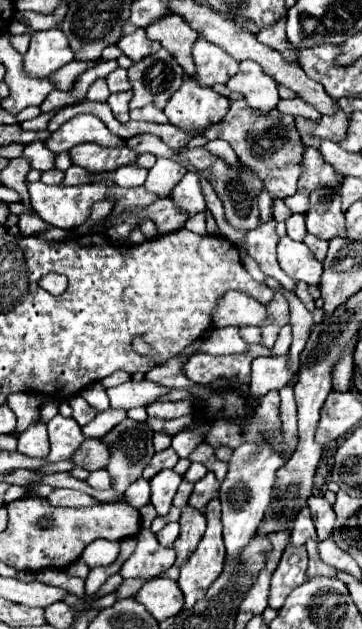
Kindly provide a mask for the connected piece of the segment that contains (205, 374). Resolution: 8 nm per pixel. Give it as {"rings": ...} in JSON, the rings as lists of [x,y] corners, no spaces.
{"rings":[[[250,345],[250,353],[234,354],[230,357],[212,357],[212,355],[194,355],[188,359],[188,363],[182,367],[184,375],[200,385],[212,383],[218,377],[232,379],[236,377],[240,385],[250,383],[250,363],[254,357],[270,355],[268,347],[262,345]]]}

